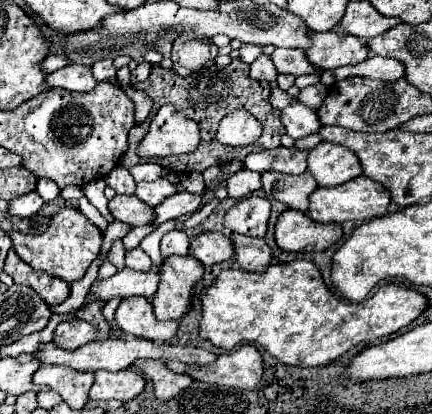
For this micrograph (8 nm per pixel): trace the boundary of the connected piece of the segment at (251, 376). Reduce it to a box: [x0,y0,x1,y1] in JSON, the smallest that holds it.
[167,346,263,390]

